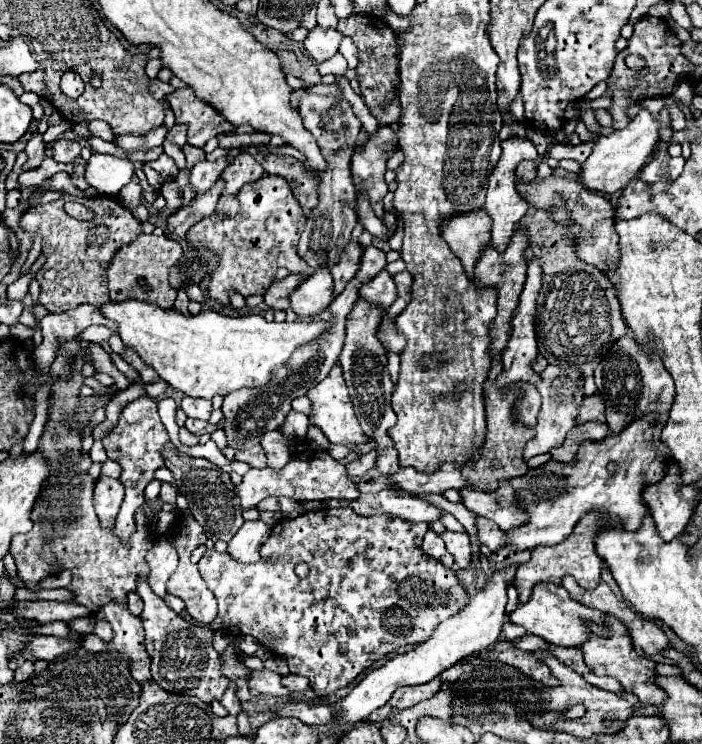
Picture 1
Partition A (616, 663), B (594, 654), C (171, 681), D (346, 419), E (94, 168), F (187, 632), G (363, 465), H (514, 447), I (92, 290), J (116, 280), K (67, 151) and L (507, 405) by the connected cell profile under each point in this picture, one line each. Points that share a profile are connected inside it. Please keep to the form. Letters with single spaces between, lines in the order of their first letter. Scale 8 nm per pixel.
A B
C F
D
E
G
H L
I
J
K

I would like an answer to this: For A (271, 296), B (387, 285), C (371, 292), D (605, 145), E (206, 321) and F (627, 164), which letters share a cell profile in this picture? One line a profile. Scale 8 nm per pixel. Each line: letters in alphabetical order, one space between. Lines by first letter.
A
B C
D F
E

